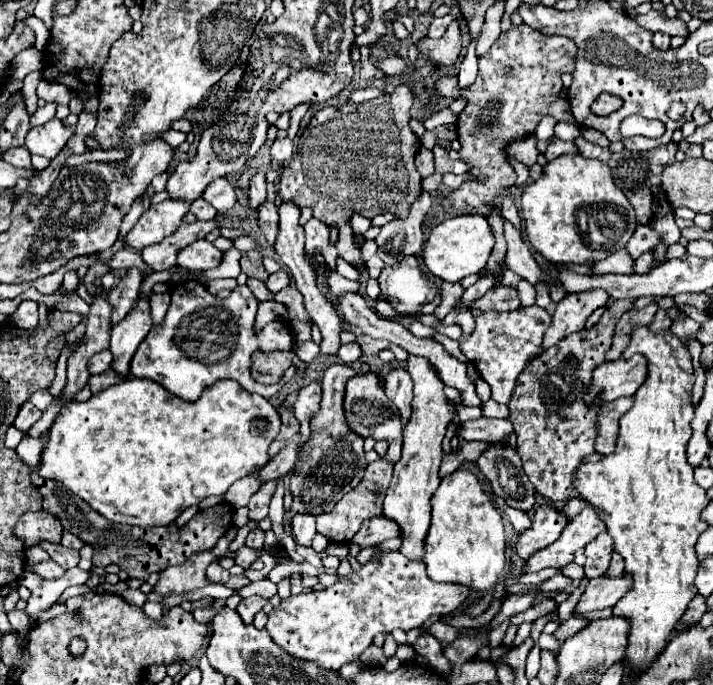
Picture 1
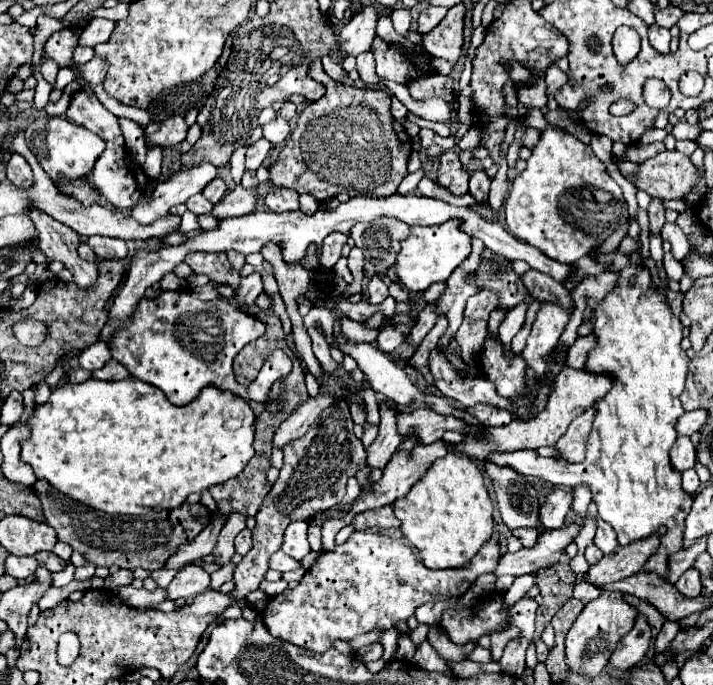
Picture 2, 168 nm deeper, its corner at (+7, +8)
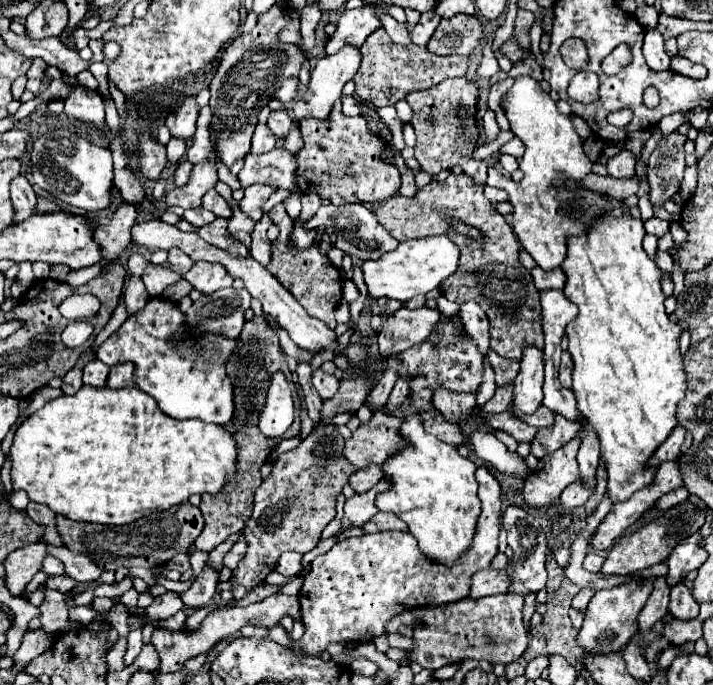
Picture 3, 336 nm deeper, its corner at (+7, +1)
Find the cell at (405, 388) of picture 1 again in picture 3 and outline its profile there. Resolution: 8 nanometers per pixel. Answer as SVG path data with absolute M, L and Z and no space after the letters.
M369 463L369 467L363 467L361 471L357 471L351 479L349 479L349 485L355 489L355 493L365 493L369 491L379 479L383 479L383 467L381 465L375 465L375 463Z

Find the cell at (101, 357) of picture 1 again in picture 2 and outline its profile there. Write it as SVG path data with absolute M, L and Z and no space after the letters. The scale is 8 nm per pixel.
M99 340L97 344L93 344L93 346L89 346L89 348L85 348L85 350L81 352L79 362L81 362L81 368L85 368L85 370L89 370L89 372L95 372L95 370L103 368L109 358L111 358L111 356L109 356L107 344Z

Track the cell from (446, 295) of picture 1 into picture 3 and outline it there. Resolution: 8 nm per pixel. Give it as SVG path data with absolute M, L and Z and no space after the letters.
M389 359L387 371L381 375L381 379L377 381L377 385L373 387L373 391L371 391L369 399L367 399L367 403L369 403L369 407L371 407L373 411L375 411L375 409L381 409L381 407L387 403L387 397L389 397L393 385L395 385L397 377L399 377L399 375L397 375L397 359Z

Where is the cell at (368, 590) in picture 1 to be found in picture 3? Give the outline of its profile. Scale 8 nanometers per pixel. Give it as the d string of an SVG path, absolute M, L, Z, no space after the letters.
M485 467L477 469L477 483L483 511L479 515L475 539L469 551L453 567L429 561L419 551L417 541L409 531L351 537L333 545L331 551L319 555L311 563L311 571L303 577L303 587L299 593L301 621L305 625L303 637L297 641L301 653L319 655L329 643L335 641L373 641L375 637L383 635L385 625L403 611L413 611L413 607L429 603L441 605L465 599L469 595L469 579L477 571L487 569L499 551L497 537L501 523L501 487Z

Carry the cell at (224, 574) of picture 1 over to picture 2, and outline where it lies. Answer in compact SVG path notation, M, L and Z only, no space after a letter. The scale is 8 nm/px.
M195 564L185 566L165 588L167 600L179 600L179 598L191 598L197 596L199 592L209 588L209 574Z

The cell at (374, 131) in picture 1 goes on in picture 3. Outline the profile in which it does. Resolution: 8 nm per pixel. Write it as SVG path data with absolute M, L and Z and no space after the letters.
M341 101L333 105L329 119L301 119L299 129L305 141L303 149L295 153L295 179L301 193L315 191L321 199L329 199L333 205L381 203L399 193L399 169L383 161L387 141L371 133L363 117L345 117L341 113Z

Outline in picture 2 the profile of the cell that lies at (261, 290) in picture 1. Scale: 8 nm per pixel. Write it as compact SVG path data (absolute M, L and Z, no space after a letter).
M195 252L193 256L187 256L185 262L191 266L195 274L205 274L209 280L219 282L219 284L229 284L231 288L237 286L241 280L239 272L233 270L233 266L227 260L227 254L205 254L205 252Z

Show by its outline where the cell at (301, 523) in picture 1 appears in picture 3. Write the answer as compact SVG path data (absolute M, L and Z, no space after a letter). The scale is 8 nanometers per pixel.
M287 551L287 553L283 553L283 555L279 557L275 571L279 571L281 575L297 575L297 573L301 571L301 559L303 559L301 553L291 553L291 551Z

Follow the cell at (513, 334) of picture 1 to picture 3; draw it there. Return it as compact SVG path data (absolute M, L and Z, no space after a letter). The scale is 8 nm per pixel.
M541 405L533 415L525 415L525 423L533 427L547 427L553 423L553 413L545 405Z

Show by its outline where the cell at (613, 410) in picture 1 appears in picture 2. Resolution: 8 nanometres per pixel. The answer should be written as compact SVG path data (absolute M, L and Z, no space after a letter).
M587 408L581 416L577 416L573 420L573 424L565 432L565 436L561 436L561 440L555 444L559 460L565 460L565 462L583 462L585 460L585 442L587 442L593 418L595 418L595 410Z

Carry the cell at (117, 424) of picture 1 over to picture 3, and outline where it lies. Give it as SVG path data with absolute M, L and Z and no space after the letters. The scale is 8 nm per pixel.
M83 385L75 395L61 395L49 403L45 403L39 411L35 411L31 417L27 417L15 431L13 445L11 445L11 459L13 459L13 469L11 469L11 481L13 489L23 489L27 491L29 499L35 503L47 505L53 513L63 513L73 521L89 521L89 523L103 523L103 525L125 525L141 515L153 513L153 511L165 511L171 505L187 501L195 493L219 493L237 473L237 443L233 439L233 433L229 433L223 425L207 425L199 419L187 419L187 421L177 421L173 417L167 417L159 407L157 401L151 399L151 395L145 395L137 387L127 387L127 389L109 389L109 387L89 387Z

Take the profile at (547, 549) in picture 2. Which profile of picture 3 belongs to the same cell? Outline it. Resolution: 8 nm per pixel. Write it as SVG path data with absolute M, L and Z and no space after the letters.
M487 567L483 571L477 571L471 581L471 593L469 597L479 599L485 595L497 595L505 593L509 589L509 575L507 569L493 569Z

